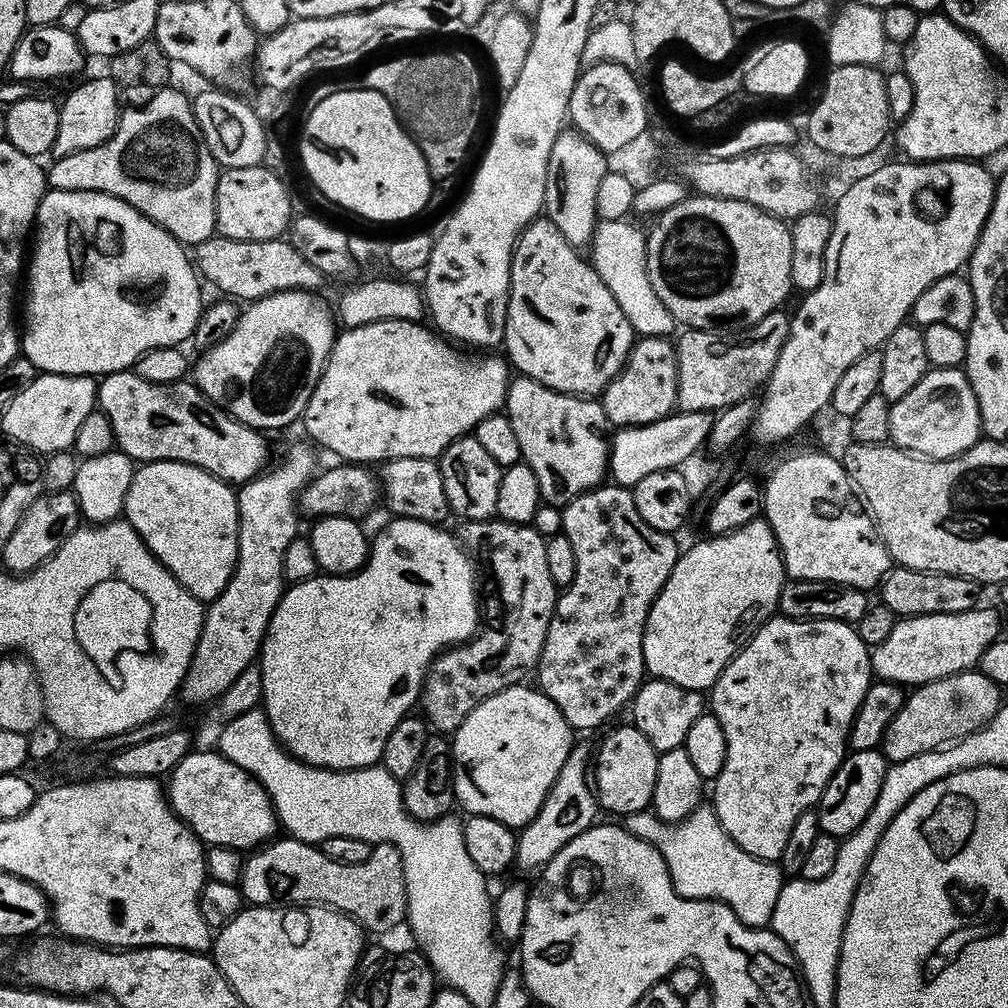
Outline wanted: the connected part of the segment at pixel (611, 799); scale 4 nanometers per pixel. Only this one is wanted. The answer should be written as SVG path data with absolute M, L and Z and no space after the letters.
M631 722L620 724L604 741L600 744L600 749L594 752L594 791L599 807L608 812L613 812L613 817L623 818L635 812L645 811L651 805L654 794L654 782L658 782L658 762L660 753L654 746L650 746L650 741L646 739L646 734L638 730Z

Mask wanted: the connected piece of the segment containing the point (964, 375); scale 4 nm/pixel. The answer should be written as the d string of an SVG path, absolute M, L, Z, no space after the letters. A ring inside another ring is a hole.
M932 368L906 394L906 398L895 401L890 410L890 440L895 447L903 448L921 458L929 460L952 460L958 454L970 450L982 439L980 427L980 411L974 390L968 381L968 373L960 368Z

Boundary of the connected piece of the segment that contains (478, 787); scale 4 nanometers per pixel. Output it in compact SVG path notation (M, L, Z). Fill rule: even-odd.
M524 687L507 688L474 706L450 740L452 791L459 807L461 804L465 813L473 816L494 818L513 830L523 828L536 817L574 743L574 729L562 718L562 710L544 692Z

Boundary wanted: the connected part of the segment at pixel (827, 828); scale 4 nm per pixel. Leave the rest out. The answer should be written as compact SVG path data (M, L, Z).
M879 747L849 751L838 766L838 770L834 770L820 799L816 817L820 823L821 833L843 838L858 829L859 824L866 821L870 810L874 810L874 802L878 800L878 790L882 790L882 782L889 767L890 762Z

